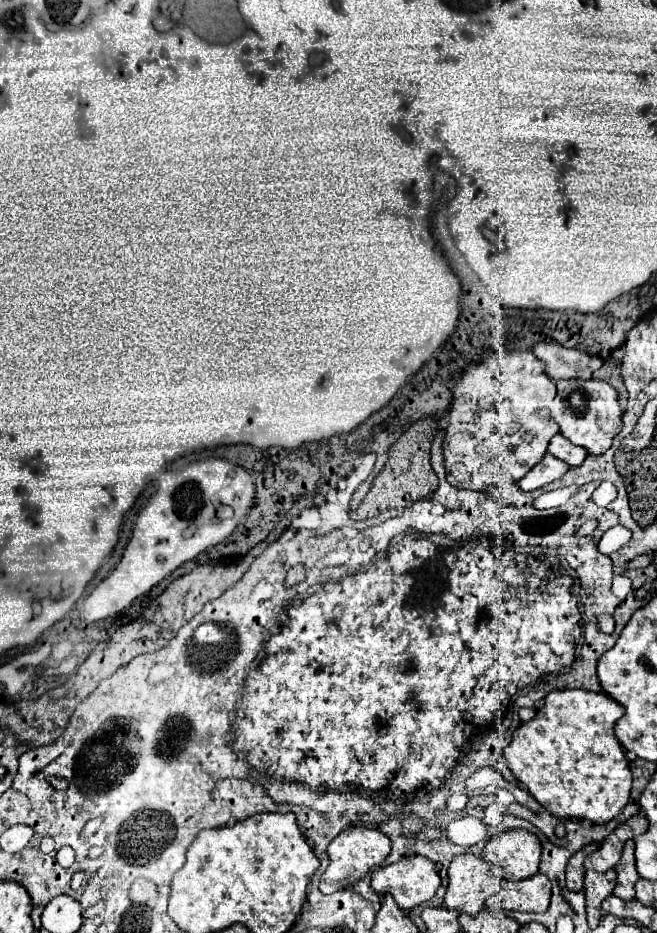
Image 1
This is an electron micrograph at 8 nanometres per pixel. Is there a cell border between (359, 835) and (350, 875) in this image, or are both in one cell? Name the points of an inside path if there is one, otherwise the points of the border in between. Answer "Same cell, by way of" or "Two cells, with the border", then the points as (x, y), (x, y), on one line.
Same cell, by way of (345, 853)

